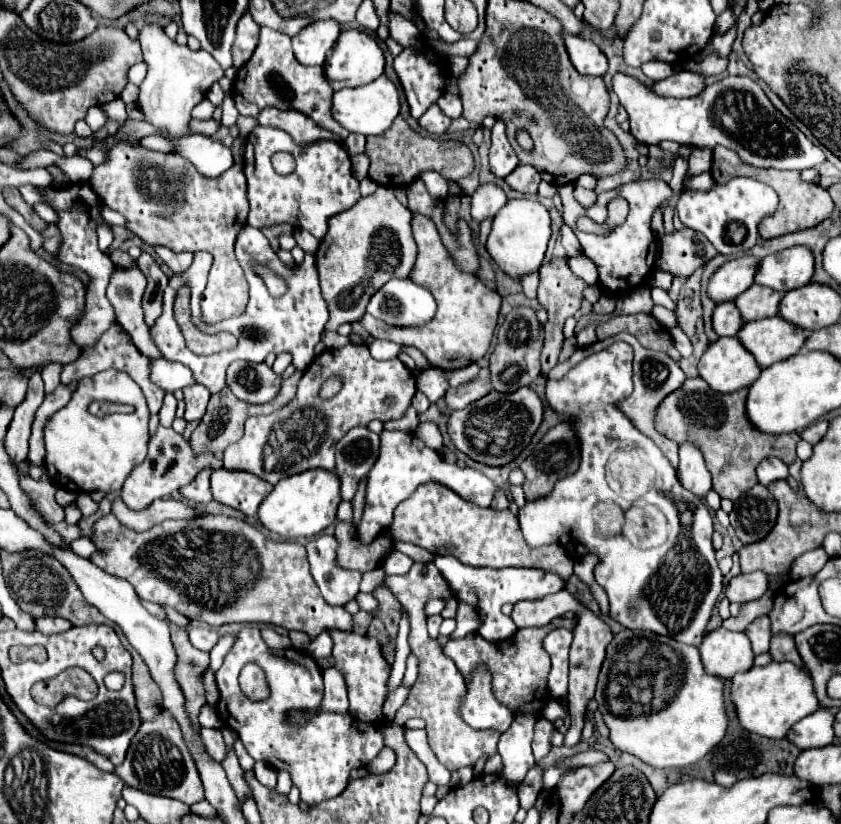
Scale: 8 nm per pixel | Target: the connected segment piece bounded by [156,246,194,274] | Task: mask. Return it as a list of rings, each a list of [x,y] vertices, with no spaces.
[[[162,246],[156,248],[156,254],[164,260],[164,264],[166,264],[174,274],[184,274],[184,272],[190,268],[192,258],[194,258],[194,254],[190,254],[190,252],[180,252],[180,254],[176,254],[176,252],[172,252],[172,250],[168,250],[168,248],[162,248]]]

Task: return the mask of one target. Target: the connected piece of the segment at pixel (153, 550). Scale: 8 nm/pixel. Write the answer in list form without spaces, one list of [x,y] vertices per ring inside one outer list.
[[[108,514],[96,522],[92,542],[100,550],[90,556],[98,568],[128,580],[142,600],[172,606],[190,620],[204,622],[208,626],[230,622],[274,624],[286,630],[306,632],[311,641],[324,630],[352,630],[352,616],[342,606],[328,606],[322,600],[322,594],[310,576],[306,548],[298,542],[266,538],[246,520],[210,514],[192,520],[166,520],[146,532],[134,532],[122,526],[114,514]]]

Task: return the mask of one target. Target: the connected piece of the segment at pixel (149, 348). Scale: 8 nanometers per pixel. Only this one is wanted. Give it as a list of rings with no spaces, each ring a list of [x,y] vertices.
[[[116,268],[108,286],[108,300],[114,306],[116,322],[130,334],[136,348],[148,358],[162,358],[154,340],[150,340],[150,328],[144,322],[142,294],[146,290],[146,278],[138,268]]]

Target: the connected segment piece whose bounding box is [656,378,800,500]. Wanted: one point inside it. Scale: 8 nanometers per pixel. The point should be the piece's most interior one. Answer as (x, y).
(715, 422)

